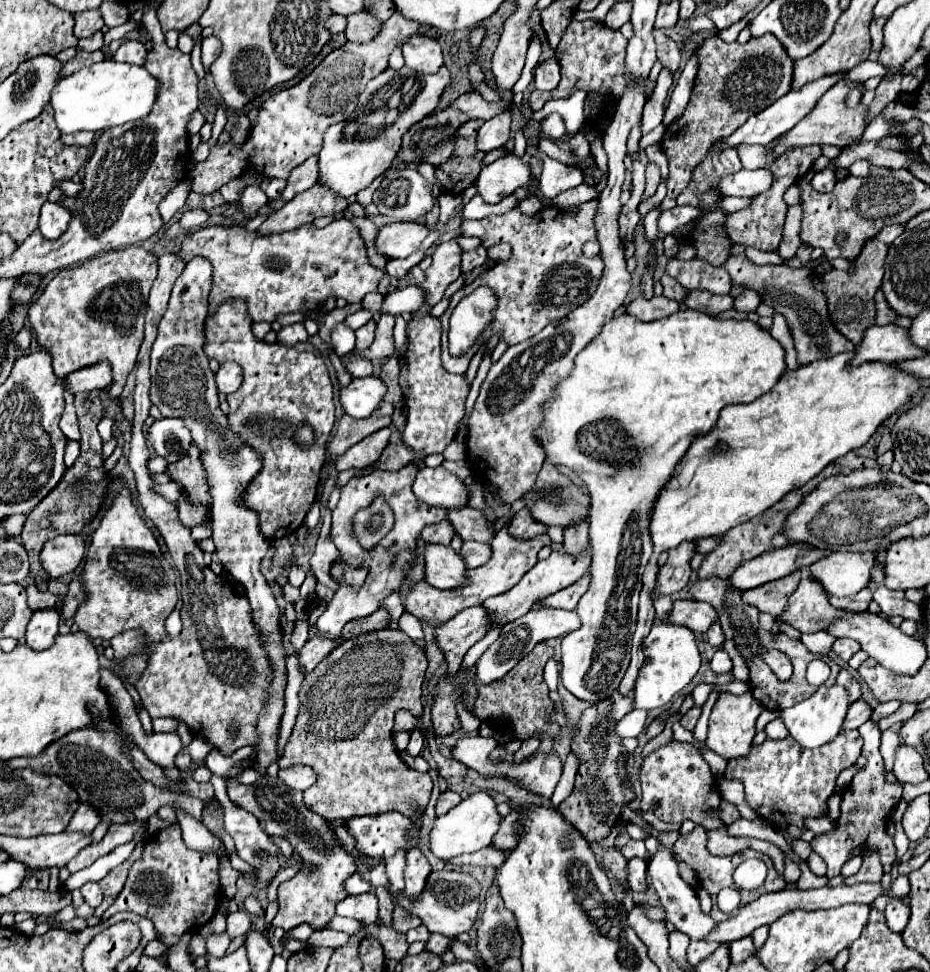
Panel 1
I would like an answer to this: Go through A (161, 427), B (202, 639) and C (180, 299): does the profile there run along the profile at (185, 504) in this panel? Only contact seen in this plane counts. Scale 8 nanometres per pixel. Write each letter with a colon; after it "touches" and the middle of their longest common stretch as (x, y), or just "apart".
A: apart
B: touches (179, 517)
C: touches (211, 513)

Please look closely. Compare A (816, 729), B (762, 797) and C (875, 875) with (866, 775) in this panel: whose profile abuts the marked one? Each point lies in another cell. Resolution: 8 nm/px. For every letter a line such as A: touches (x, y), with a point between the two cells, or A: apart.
A: apart
B: touches (861, 738)
C: touches (877, 857)

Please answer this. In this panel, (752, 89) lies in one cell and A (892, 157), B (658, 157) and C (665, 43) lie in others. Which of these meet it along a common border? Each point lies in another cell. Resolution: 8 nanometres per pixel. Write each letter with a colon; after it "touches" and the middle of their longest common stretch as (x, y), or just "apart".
A: apart
B: touches (667, 158)
C: apart

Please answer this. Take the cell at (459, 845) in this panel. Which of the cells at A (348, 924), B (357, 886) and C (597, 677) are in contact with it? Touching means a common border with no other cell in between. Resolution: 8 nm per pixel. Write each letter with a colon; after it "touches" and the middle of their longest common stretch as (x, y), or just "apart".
A: apart
B: apart
C: apart

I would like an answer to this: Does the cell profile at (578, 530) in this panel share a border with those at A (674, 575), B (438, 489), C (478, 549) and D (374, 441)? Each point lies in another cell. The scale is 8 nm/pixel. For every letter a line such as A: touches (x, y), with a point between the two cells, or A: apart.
A: apart
B: apart
C: apart
D: apart

